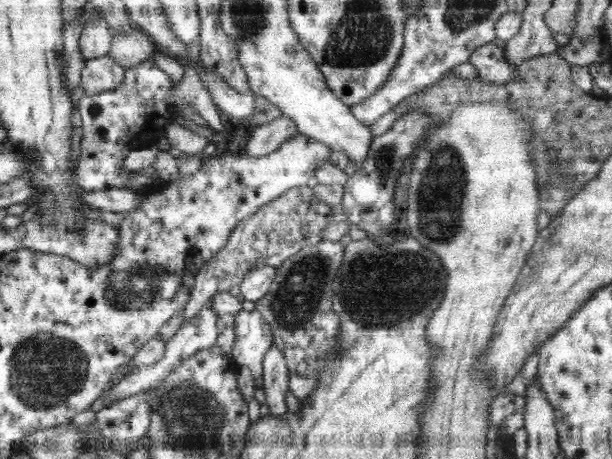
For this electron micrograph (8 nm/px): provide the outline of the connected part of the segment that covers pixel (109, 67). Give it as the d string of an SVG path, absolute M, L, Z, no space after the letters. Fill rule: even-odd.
M109 54L86 60L81 72L80 86L84 95L95 95L120 86L124 80L125 68L122 68Z

